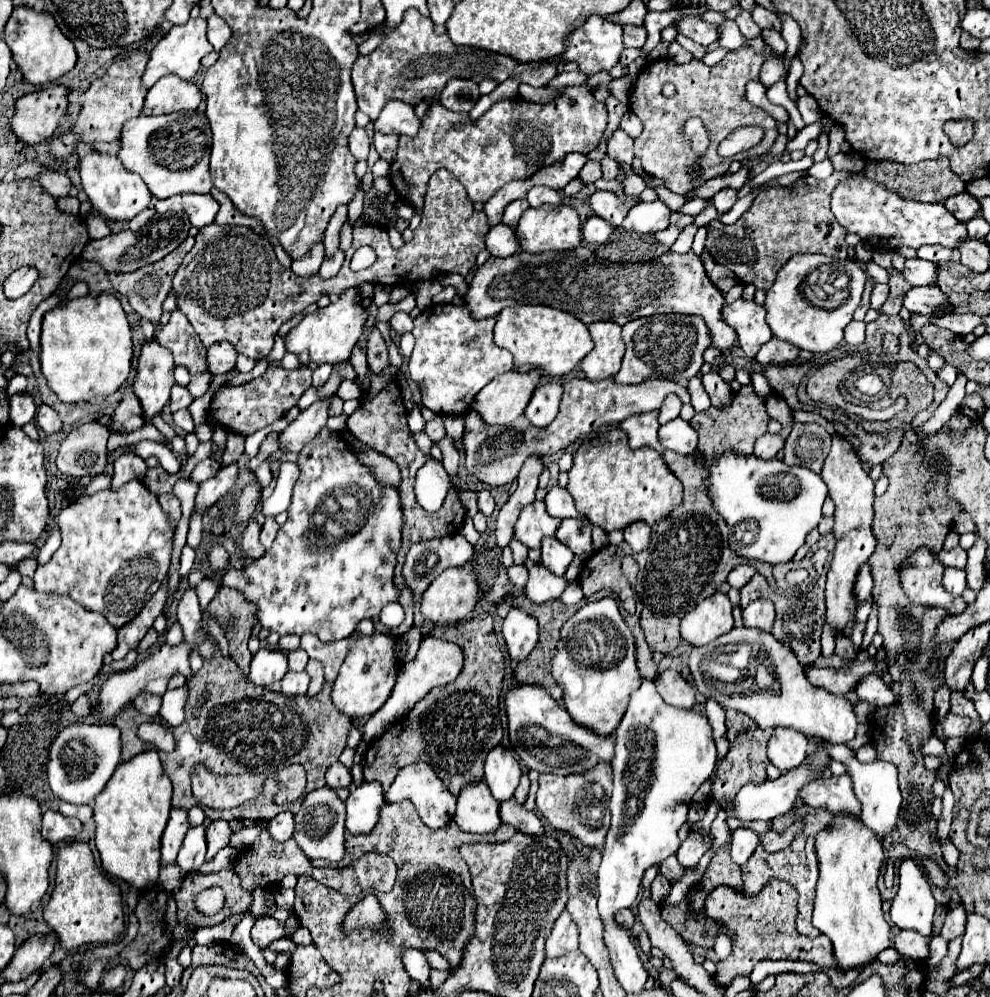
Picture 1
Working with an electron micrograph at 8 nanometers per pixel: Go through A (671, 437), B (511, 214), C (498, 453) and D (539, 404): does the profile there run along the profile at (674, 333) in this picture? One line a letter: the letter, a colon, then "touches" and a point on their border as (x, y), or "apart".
A: apart
B: apart
C: touches (646, 381)
D: apart

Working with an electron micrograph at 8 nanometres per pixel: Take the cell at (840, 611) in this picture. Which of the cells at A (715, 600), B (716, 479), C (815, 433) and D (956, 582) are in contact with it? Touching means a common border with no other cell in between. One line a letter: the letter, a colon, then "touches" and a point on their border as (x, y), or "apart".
A: apart
B: touches (825, 483)
C: touches (827, 454)
D: apart

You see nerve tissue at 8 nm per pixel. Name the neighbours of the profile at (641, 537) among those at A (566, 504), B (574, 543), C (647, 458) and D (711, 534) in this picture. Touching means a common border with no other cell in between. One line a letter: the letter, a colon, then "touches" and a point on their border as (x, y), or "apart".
A: apart
B: apart
C: touches (637, 521)
D: touches (648, 542)

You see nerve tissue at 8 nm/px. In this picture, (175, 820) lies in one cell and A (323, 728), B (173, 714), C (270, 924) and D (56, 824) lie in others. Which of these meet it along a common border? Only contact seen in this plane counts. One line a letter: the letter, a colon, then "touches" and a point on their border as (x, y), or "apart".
A: touches (181, 808)
B: apart
C: apart
D: apart

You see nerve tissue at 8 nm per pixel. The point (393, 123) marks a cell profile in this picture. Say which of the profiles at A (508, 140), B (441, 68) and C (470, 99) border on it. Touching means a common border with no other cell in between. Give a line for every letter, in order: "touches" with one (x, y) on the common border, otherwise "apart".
A: touches (415, 135)
B: touches (390, 101)
C: apart

